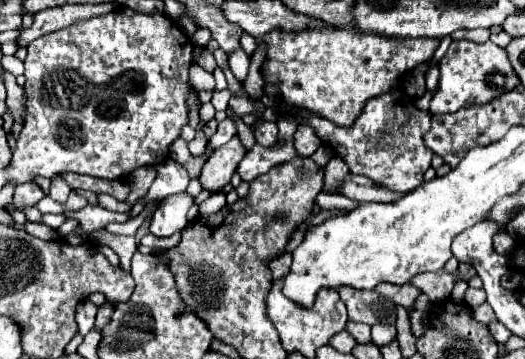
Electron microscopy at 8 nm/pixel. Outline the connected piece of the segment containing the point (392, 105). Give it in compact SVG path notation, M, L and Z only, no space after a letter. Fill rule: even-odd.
M398 82L396 88L392 88L390 92L370 98L356 122L346 128L336 126L334 122L306 108L298 108L296 114L300 124L308 124L310 128L314 128L318 138L324 140L326 146L330 146L334 154L348 164L350 174L366 176L392 192L406 194L418 188L424 180L424 172L430 168L434 152L424 144L424 134L430 130L432 118L430 112L422 112L416 108L402 82Z

